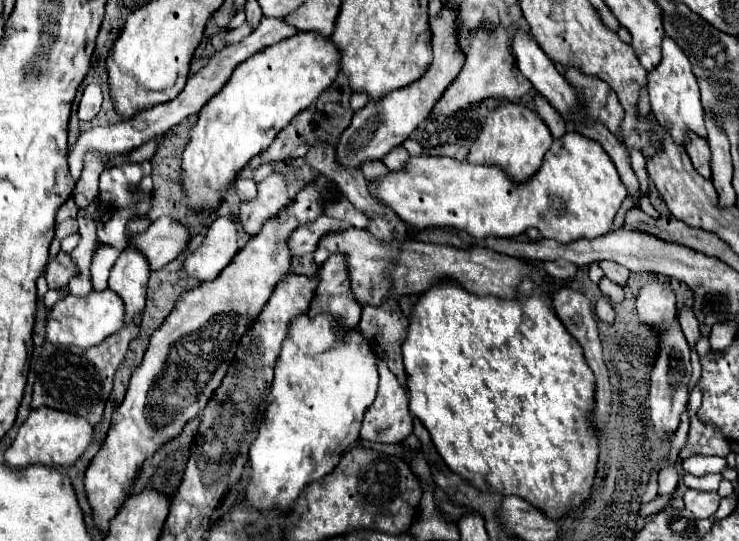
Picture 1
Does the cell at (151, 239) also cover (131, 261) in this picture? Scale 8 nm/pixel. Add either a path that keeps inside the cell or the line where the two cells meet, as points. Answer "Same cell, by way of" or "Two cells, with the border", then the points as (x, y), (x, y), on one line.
Two cells, with the border (128, 247), (130, 250), (141, 252), (141, 255), (143, 255), (143, 257), (146, 259), (146, 262), (148, 262), (148, 266), (150, 267), (151, 271)

